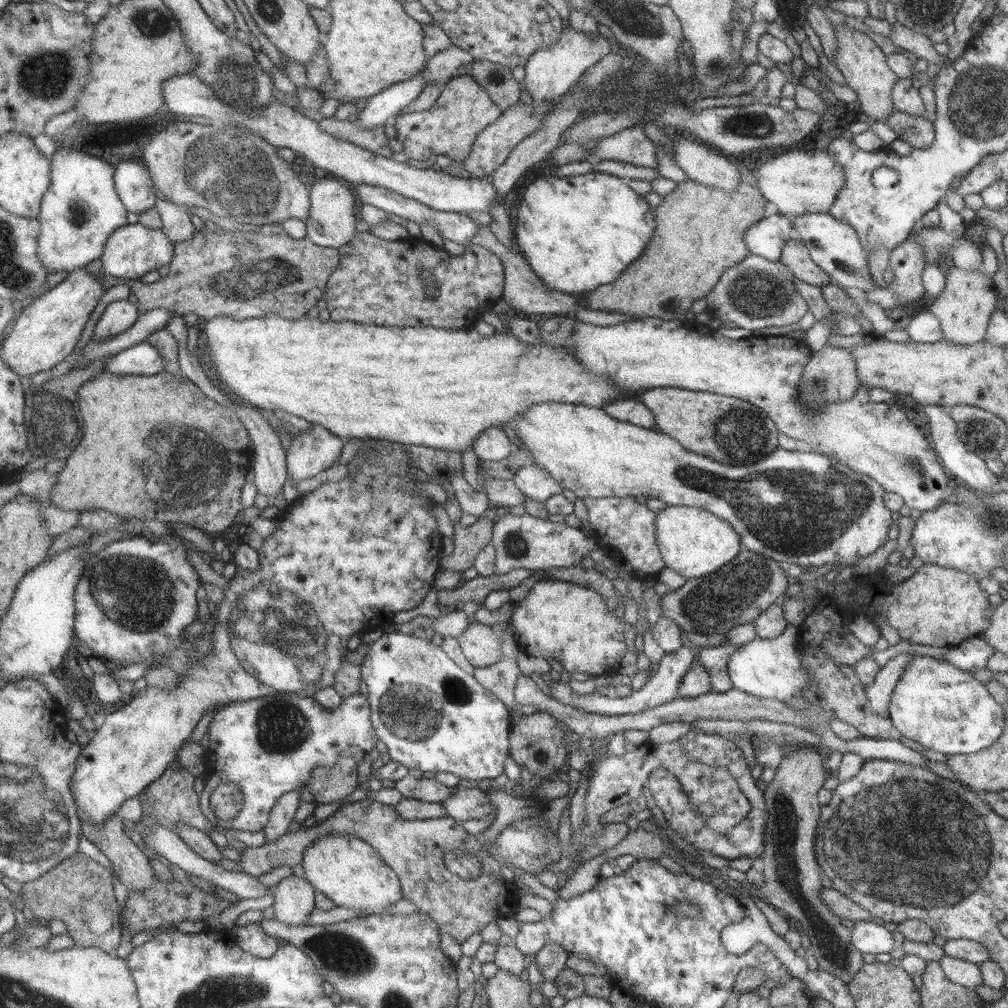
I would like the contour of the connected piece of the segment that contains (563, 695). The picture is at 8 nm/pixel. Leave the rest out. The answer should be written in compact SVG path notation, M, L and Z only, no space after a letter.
M681 645L681 647L673 652L665 653L650 671L650 675L645 684L641 686L640 689L634 690L625 697L617 697L610 694L600 695L596 691L589 694L578 695L571 691L567 683L559 680L555 682L552 681L552 685L549 686L550 696L565 705L571 705L585 712L607 716L635 714L647 708L655 708L678 696L677 687L679 686L679 681L683 674L687 672L687 668L691 668L691 662L696 659L695 651L697 652L697 649L691 650Z

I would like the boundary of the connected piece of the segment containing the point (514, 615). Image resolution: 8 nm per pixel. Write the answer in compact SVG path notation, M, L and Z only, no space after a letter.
M540 579L533 584L527 595L516 602L511 611L508 625L514 632L515 641L521 653L547 660L561 662L568 673L582 672L590 675L617 673L625 654L623 643L623 621L605 604L605 598L597 592L558 579Z

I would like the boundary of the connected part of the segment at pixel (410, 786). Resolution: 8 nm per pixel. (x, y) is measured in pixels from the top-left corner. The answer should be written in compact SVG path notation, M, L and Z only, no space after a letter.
M407 774L395 783L395 789L403 798L414 799L421 802L441 803L452 794L452 788L439 784L434 779L414 778Z

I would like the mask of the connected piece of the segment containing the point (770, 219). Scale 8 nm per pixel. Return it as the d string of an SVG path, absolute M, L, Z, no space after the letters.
M778 212L765 214L743 233L749 254L757 254L765 260L779 260L783 245L793 238L795 231L789 220Z

